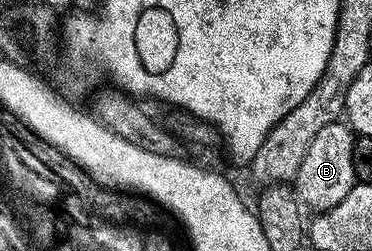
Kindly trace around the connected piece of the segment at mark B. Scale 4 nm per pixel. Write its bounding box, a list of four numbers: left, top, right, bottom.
[293,120,356,211]

